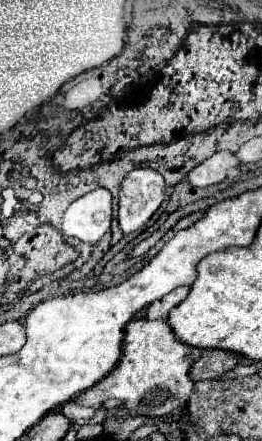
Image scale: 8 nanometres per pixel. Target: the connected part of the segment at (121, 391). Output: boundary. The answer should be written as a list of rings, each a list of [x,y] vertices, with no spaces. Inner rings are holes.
[[[133,319],[125,327],[123,337],[123,355],[117,367],[103,377],[95,387],[89,387],[87,393],[73,399],[73,403],[81,407],[97,407],[109,399],[121,401],[121,405],[141,417],[161,417],[173,413],[177,407],[185,405],[193,383],[189,379],[189,369],[193,361],[201,355],[201,349],[189,347],[175,339],[167,319],[147,321],[147,319]]]

